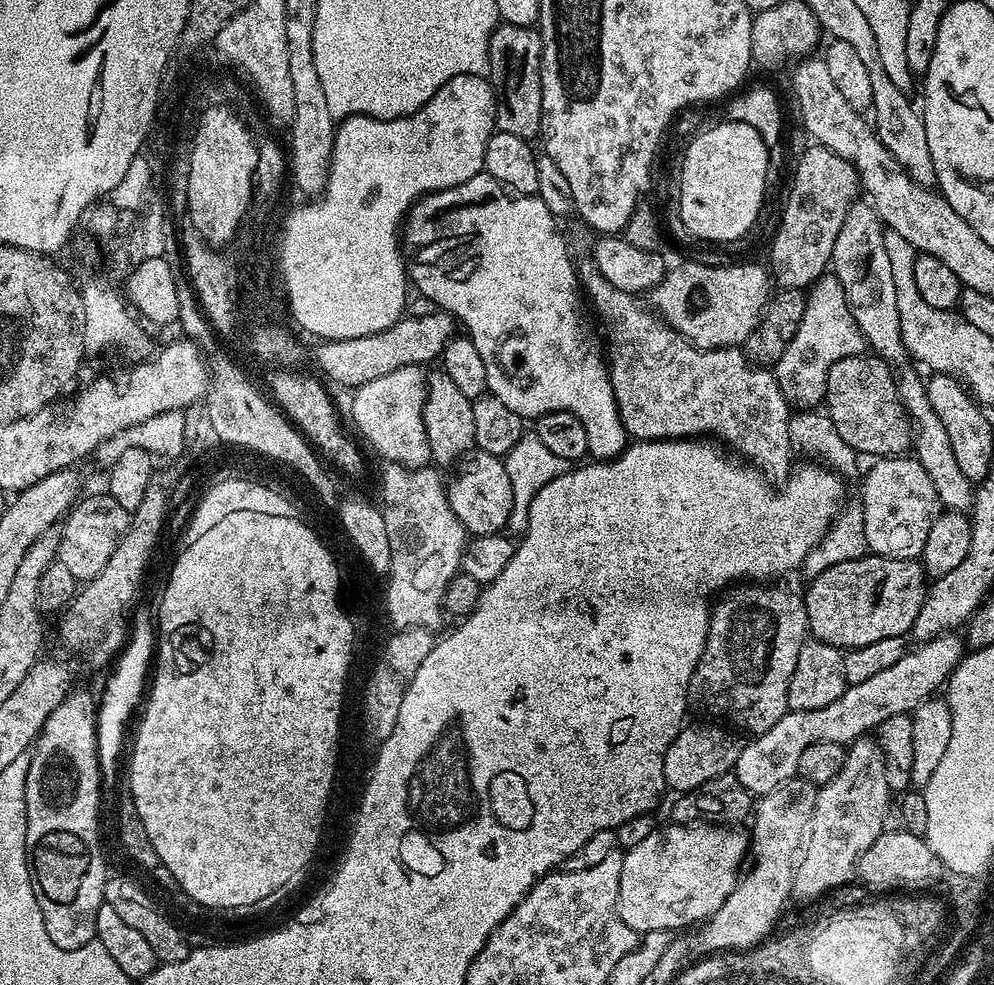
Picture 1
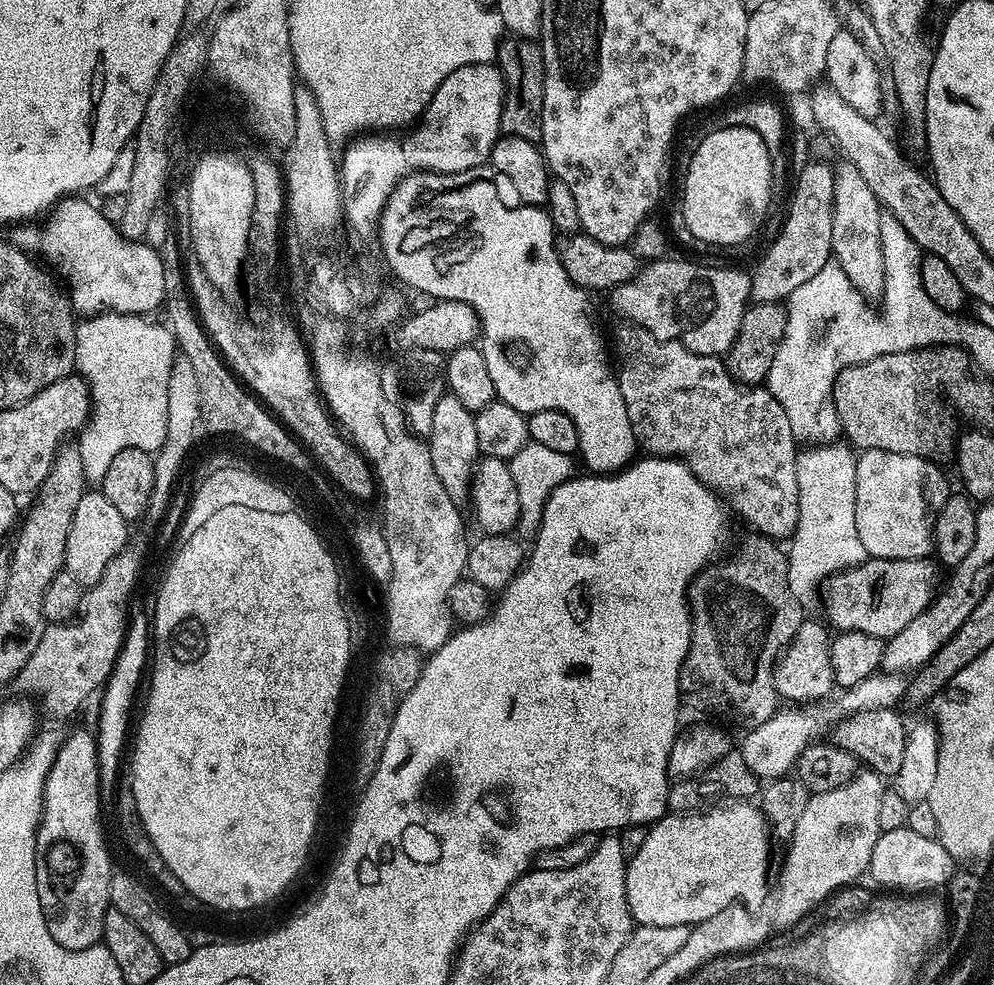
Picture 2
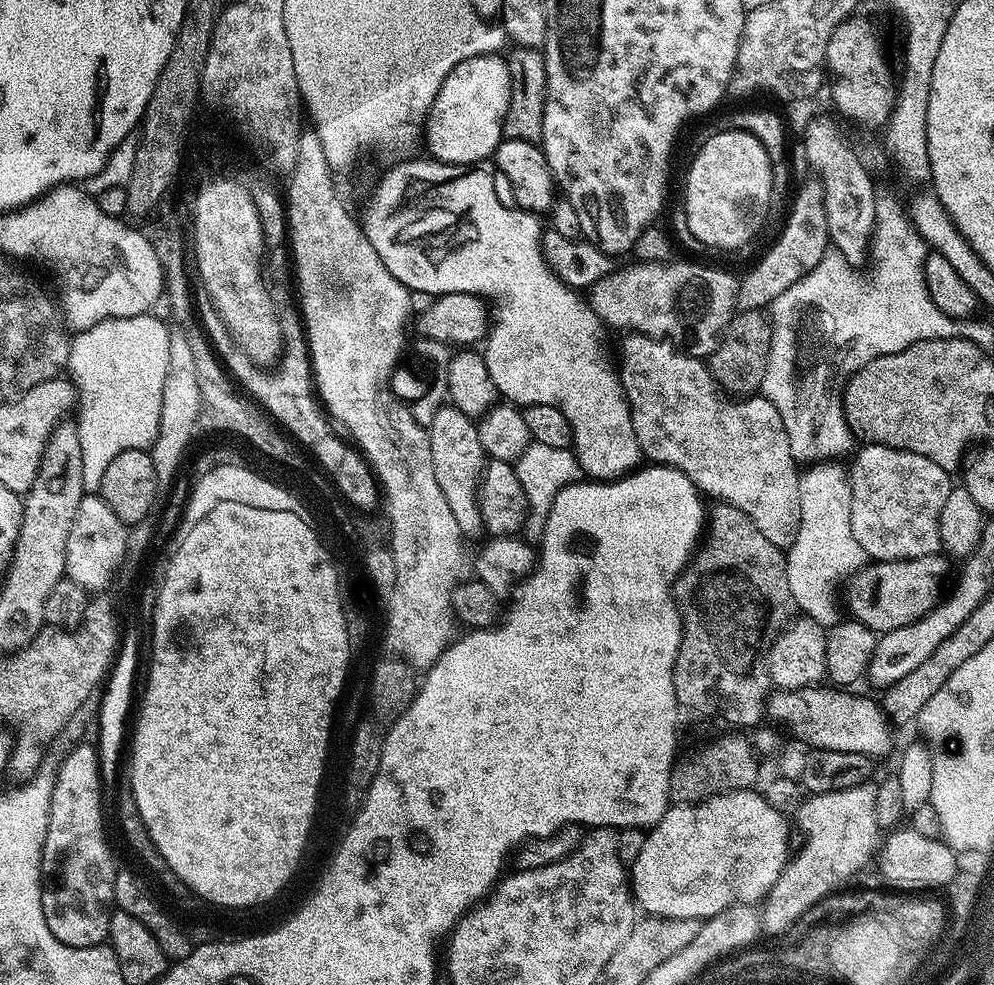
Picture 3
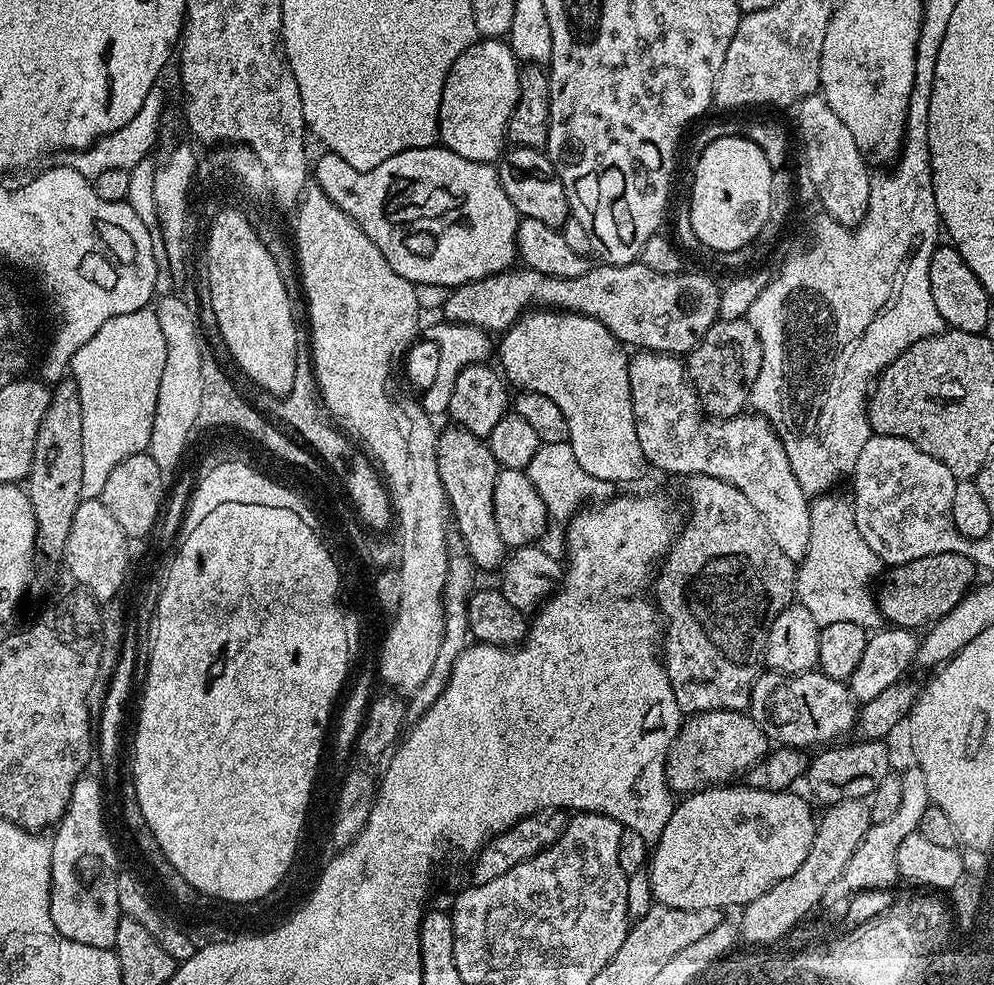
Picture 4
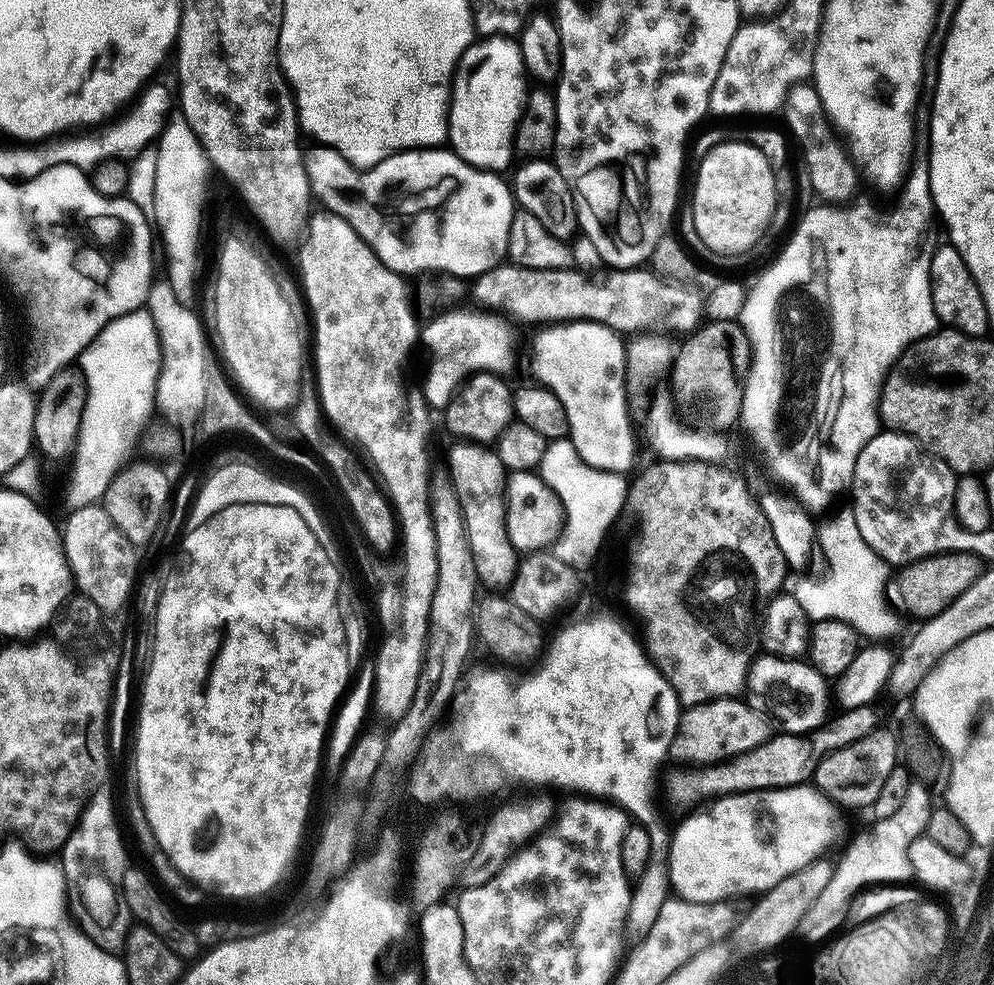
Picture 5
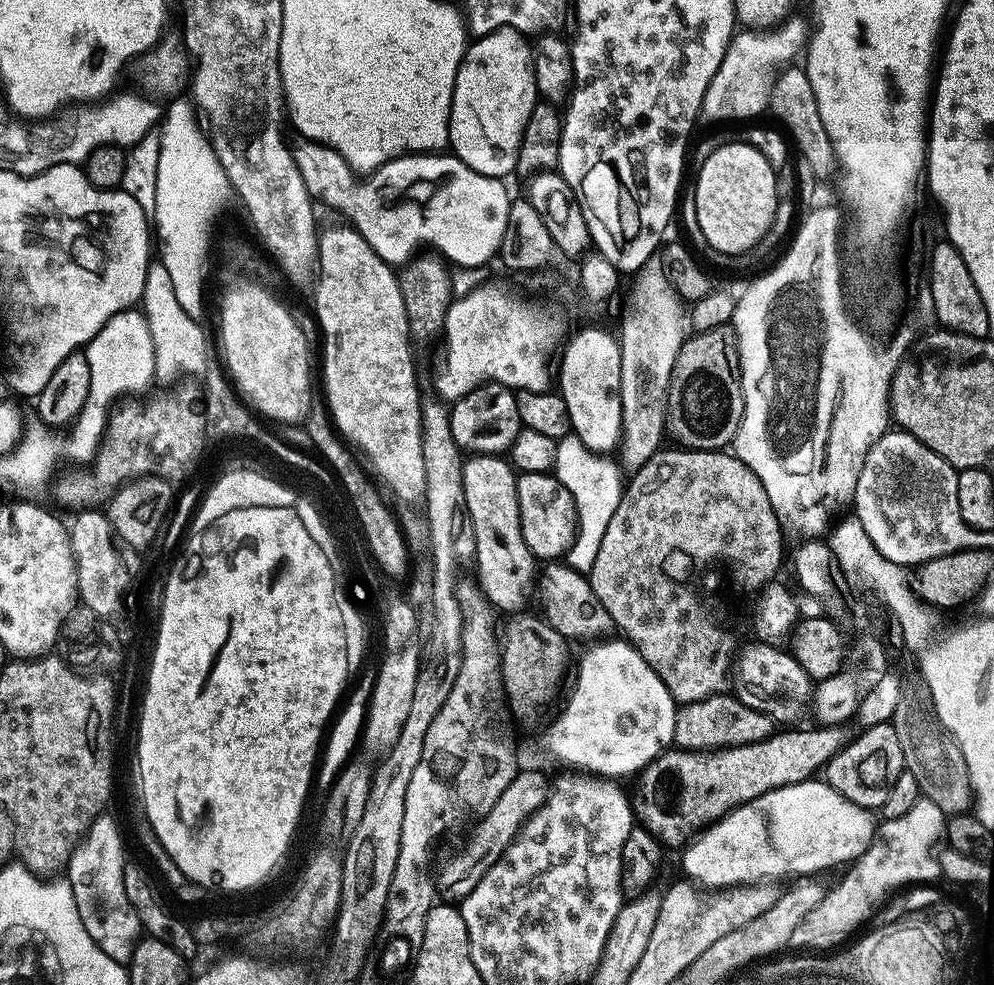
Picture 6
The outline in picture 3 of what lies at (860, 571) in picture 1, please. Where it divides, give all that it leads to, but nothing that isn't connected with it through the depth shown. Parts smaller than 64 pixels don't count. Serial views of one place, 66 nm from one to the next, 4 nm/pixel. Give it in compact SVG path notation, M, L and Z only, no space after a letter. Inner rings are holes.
M940 552L902 561L869 563L847 583L851 615L877 634L918 622L918 618L930 614L945 595L944 579L948 576L948 563L949 557Z

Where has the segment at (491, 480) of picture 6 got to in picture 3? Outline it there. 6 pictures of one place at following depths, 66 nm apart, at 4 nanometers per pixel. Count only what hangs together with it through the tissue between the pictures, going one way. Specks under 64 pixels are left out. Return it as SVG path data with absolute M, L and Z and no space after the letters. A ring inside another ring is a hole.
M443 406L434 414L434 420L427 427L430 438L430 458L434 462L434 478L438 478L438 487L446 494L446 503L458 522L460 535L464 538L476 536L485 531L478 489L484 478L486 457L482 442L478 442L477 421L462 414L462 410Z

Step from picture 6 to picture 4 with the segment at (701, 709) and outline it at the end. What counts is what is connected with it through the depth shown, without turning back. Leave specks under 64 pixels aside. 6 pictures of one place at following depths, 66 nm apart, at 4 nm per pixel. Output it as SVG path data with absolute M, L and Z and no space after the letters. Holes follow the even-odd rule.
M719 708L709 712L697 712L689 715L680 725L674 742L668 751L668 759L664 762L664 777L668 780L669 789L676 794L691 794L709 786L728 782L735 772L747 773L748 769L769 751L770 741L764 735L763 727L755 715L735 708Z

